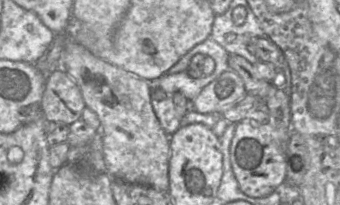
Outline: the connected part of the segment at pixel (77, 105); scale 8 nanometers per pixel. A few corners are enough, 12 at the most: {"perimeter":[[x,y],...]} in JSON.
{"perimeter":[[57,69],[47,76],[45,120],[70,125],[86,104],[77,83]]}

